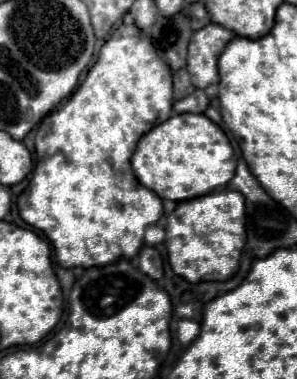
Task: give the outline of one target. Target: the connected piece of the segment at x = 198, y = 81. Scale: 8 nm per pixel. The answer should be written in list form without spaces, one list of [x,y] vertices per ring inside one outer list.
[[[207,24],[191,36],[187,70],[191,74],[191,82],[197,88],[207,88],[209,84],[219,82],[217,60],[233,36],[235,34],[231,30],[219,24]]]

